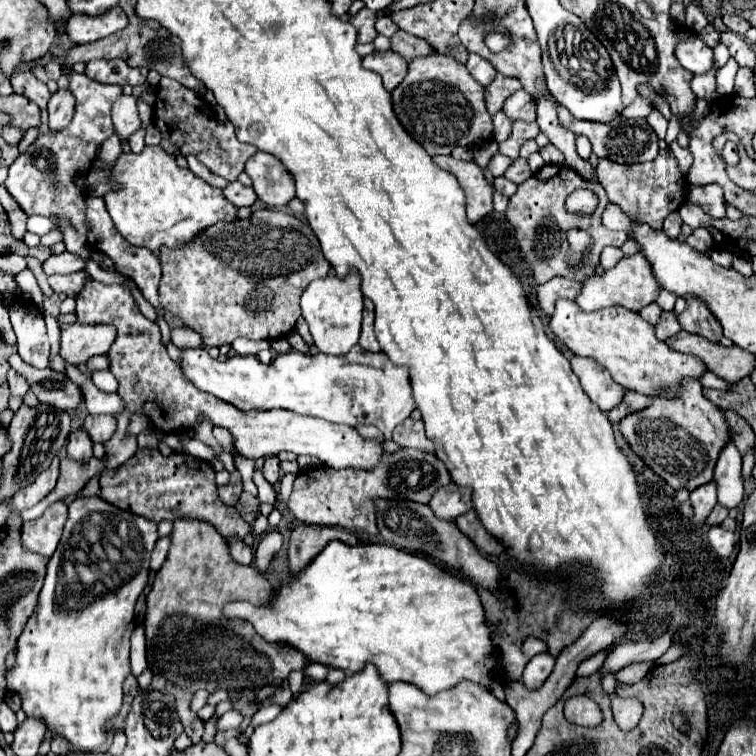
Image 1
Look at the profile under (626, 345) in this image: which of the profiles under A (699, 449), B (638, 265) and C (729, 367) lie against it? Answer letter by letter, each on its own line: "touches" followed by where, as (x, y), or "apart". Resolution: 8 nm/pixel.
A: touches (677, 388)
B: touches (604, 307)
C: touches (686, 354)

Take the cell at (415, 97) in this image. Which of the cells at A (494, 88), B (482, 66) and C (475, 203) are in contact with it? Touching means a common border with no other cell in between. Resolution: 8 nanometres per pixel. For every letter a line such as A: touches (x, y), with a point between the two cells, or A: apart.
A: touches (485, 104)
B: touches (472, 76)
C: touches (441, 154)

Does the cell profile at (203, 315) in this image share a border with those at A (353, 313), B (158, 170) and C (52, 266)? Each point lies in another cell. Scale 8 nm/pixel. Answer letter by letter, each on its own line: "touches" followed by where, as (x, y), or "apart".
A: touches (304, 290)
B: touches (196, 235)
C: apart

